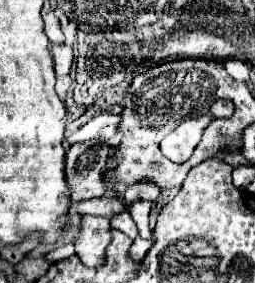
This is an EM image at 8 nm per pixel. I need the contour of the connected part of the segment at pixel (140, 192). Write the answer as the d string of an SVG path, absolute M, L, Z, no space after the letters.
M136 182L134 186L128 186L124 192L128 208L132 206L134 200L154 200L160 196L160 186L154 186L154 182Z

